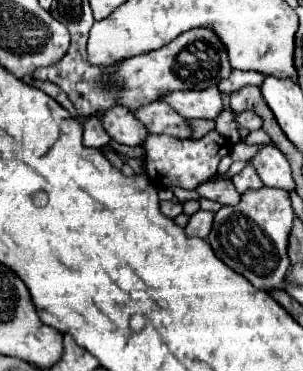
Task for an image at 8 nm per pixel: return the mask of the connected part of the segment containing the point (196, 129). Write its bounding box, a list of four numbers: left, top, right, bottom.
[186,119,215,140]

